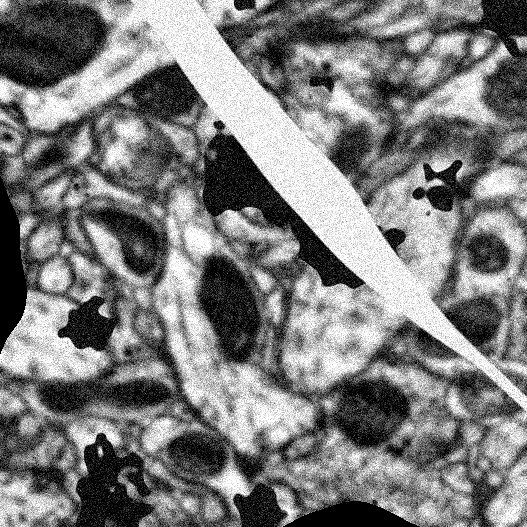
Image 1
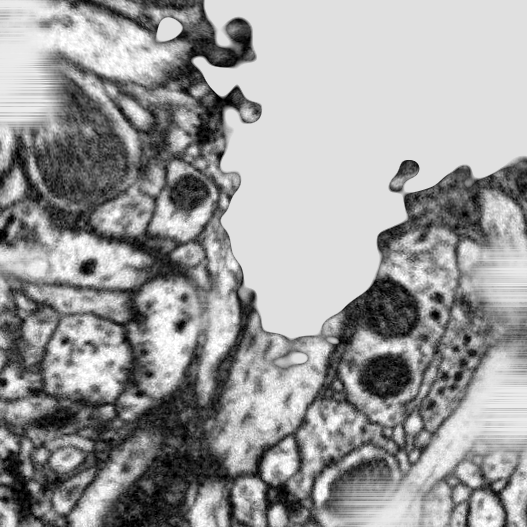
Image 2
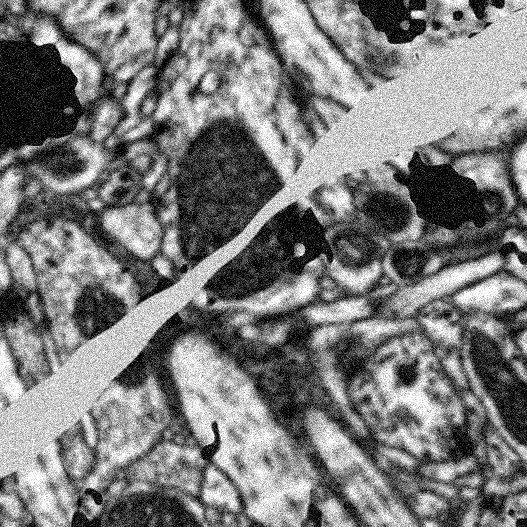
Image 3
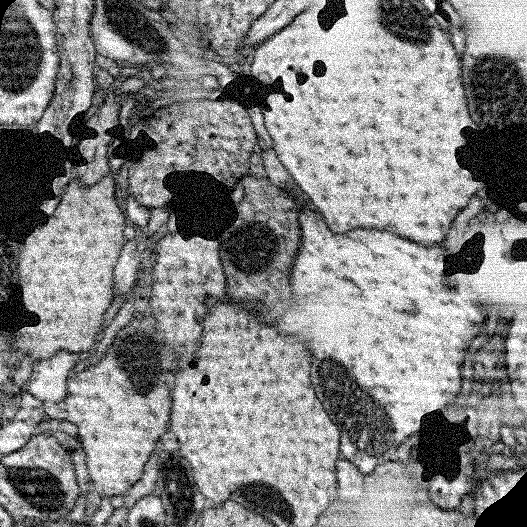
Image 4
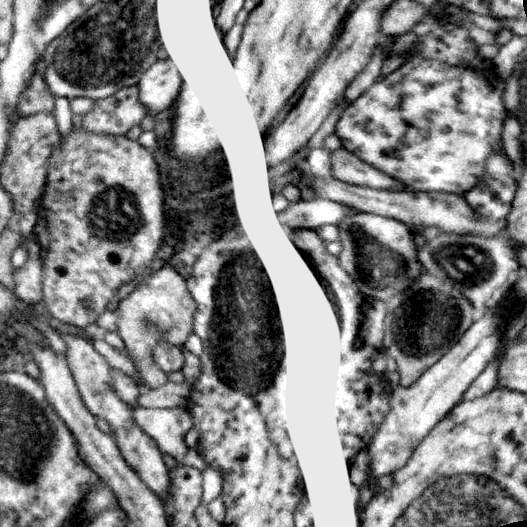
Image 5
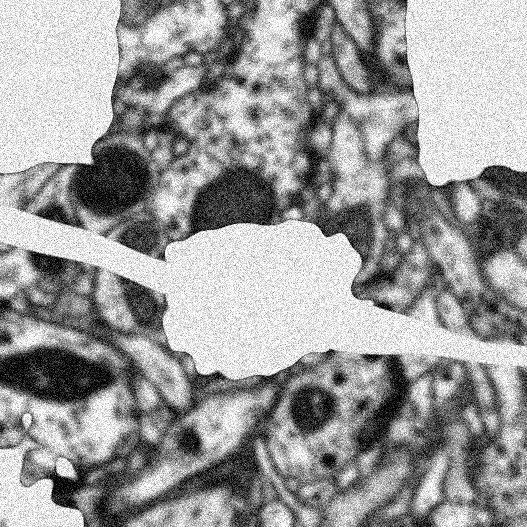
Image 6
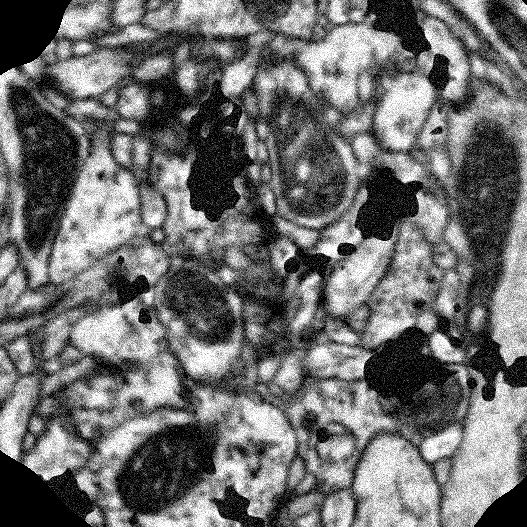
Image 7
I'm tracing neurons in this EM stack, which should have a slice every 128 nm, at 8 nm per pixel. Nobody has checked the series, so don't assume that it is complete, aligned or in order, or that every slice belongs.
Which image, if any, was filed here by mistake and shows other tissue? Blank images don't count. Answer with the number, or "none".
4

